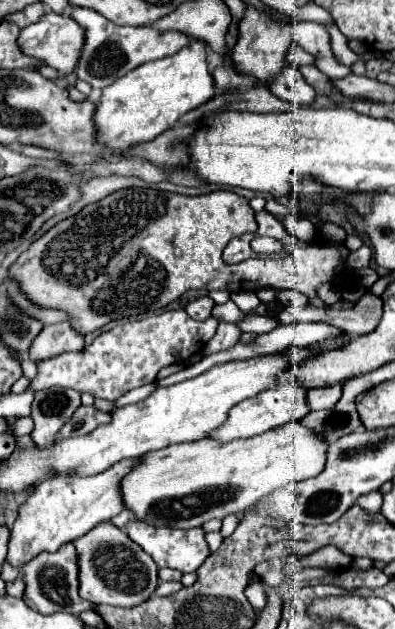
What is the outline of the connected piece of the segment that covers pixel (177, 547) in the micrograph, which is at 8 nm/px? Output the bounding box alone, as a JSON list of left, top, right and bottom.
[129,523,209,573]

